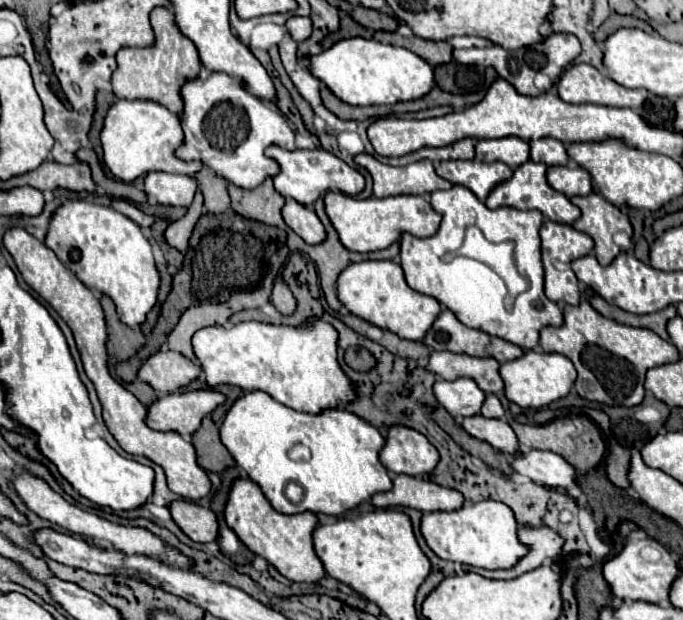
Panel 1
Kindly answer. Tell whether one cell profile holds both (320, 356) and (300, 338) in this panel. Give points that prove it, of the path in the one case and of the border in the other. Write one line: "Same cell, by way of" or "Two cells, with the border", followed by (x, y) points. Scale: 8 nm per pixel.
Same cell, by way of (310, 345)

